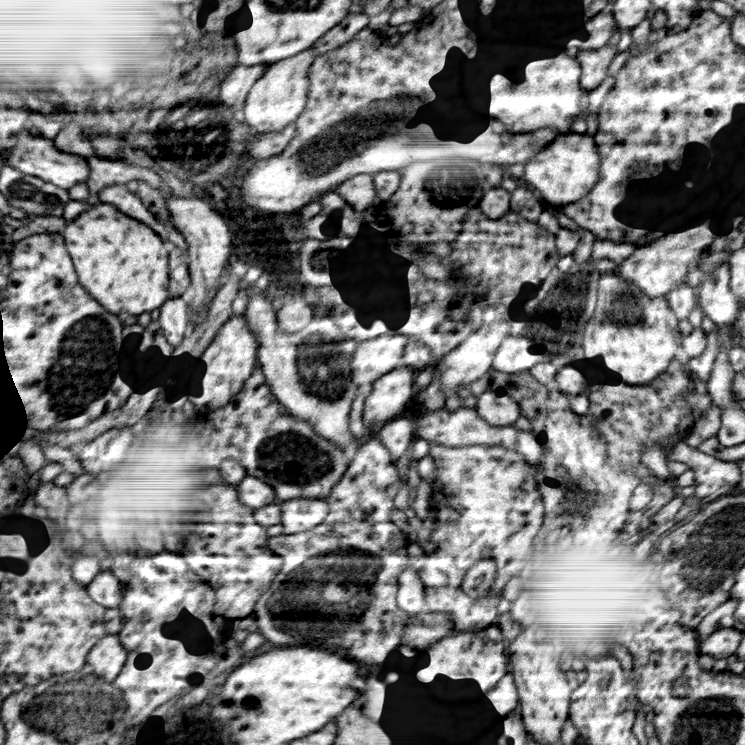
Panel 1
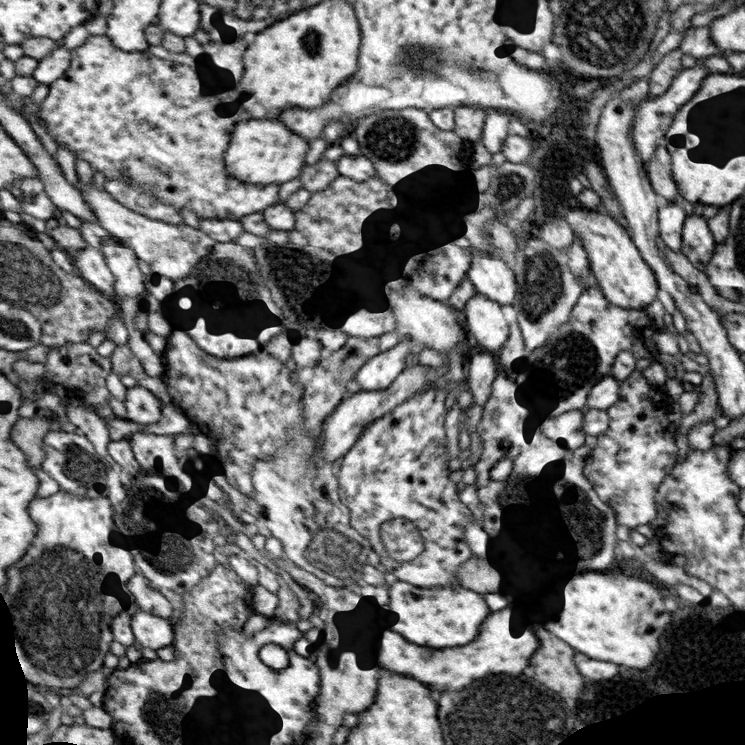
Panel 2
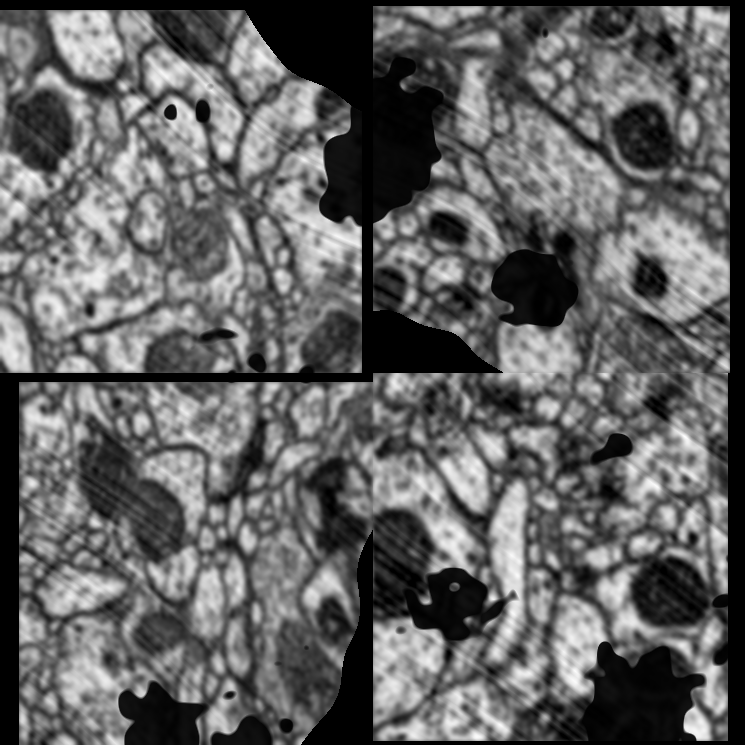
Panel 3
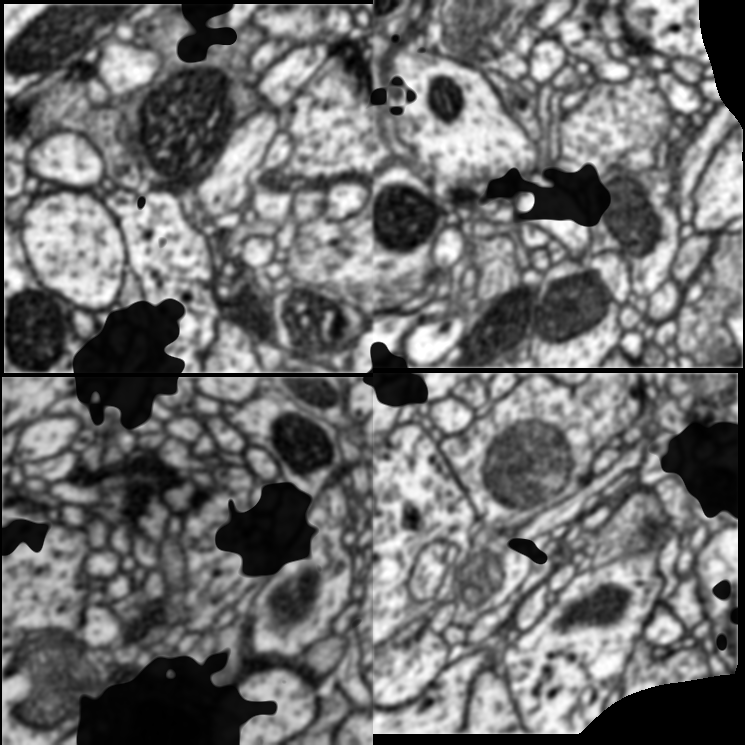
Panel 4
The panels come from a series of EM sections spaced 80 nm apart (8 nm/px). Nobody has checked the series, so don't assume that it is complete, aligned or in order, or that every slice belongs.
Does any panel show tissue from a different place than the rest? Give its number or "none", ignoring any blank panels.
none

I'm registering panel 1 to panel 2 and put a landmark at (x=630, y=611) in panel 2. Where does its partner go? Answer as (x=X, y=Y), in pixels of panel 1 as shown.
(x=265, y=692)

